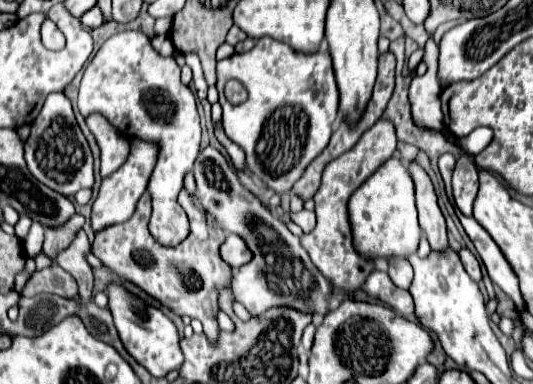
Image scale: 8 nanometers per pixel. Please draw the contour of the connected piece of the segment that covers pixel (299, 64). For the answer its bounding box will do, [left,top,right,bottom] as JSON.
[216,37,338,193]

